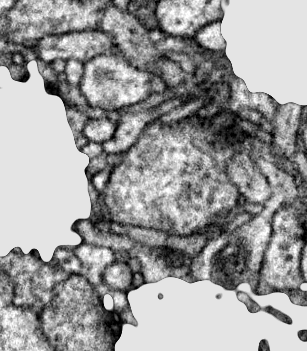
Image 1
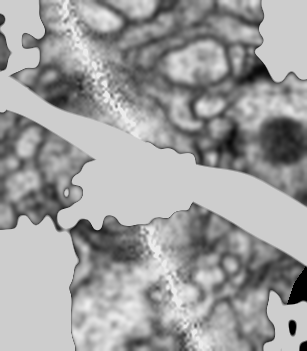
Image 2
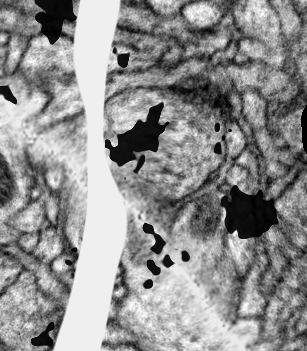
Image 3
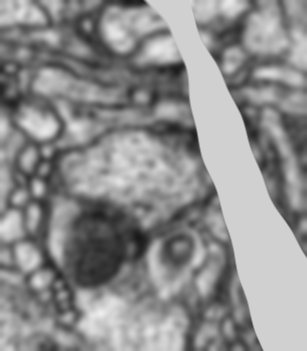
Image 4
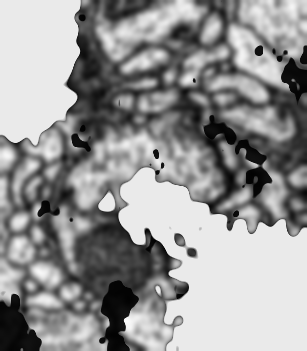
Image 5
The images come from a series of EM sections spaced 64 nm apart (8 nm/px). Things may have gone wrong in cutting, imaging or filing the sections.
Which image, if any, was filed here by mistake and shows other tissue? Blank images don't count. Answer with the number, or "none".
none

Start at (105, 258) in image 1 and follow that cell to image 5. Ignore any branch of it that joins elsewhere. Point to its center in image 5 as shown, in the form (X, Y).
(48, 274)

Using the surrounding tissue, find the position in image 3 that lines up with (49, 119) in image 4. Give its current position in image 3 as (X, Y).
(36, 94)

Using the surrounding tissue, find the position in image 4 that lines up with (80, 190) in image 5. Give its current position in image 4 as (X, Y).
(79, 172)

